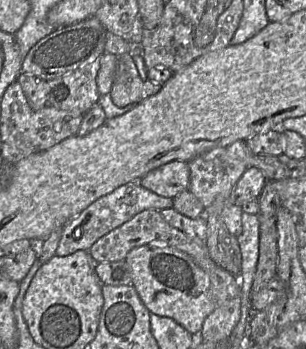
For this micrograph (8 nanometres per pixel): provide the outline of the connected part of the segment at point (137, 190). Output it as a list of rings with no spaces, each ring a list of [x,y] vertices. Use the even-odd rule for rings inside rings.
[[[130,182],[119,186],[113,192],[95,200],[63,227],[55,256],[67,256],[80,250],[89,251],[98,239],[129,221],[136,214],[148,209],[161,211],[172,207],[173,198],[160,196],[143,187],[139,182]],[[77,228],[83,229],[81,237],[78,239],[74,237]]]

